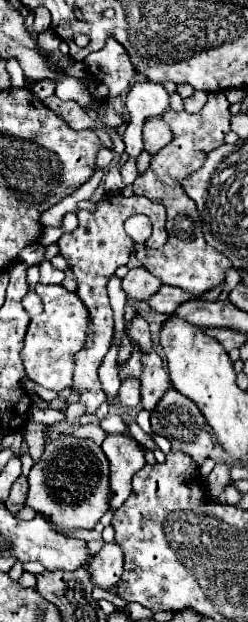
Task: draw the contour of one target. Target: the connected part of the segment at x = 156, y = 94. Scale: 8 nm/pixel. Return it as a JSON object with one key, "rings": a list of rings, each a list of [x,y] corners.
{"rings":[[[141,81],[129,89],[129,93],[125,97],[125,107],[127,107],[127,113],[131,119],[137,119],[137,121],[153,119],[167,111],[169,93],[159,83]]]}

